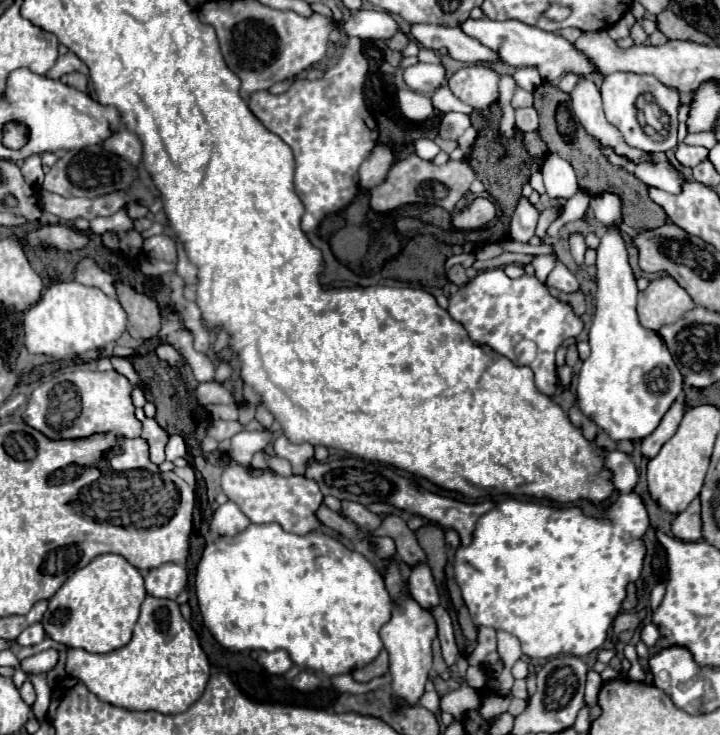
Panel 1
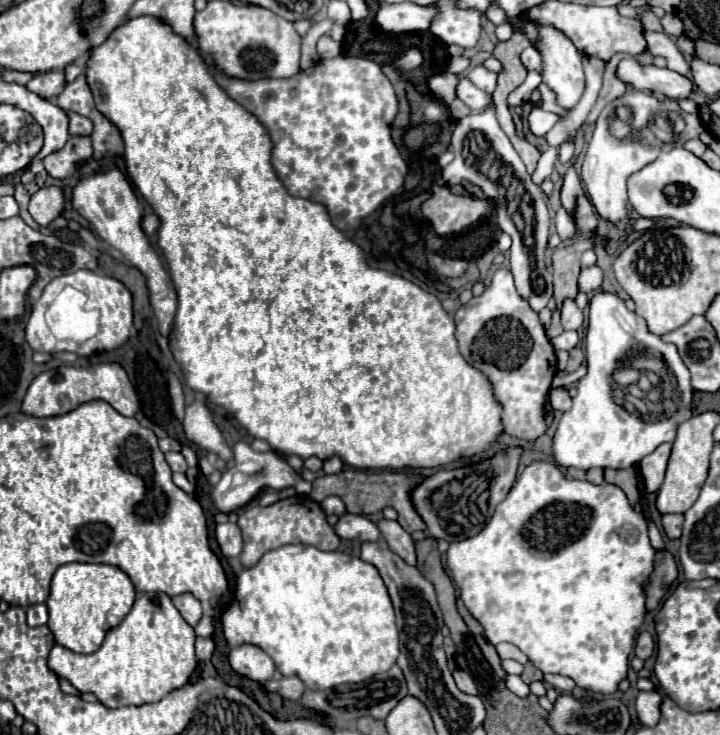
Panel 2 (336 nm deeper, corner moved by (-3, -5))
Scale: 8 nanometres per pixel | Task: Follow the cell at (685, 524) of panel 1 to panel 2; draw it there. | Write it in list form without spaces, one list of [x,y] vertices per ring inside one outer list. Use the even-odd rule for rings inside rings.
[[[662,515],[662,525],[664,525],[664,531],[670,539],[680,539],[684,515]]]

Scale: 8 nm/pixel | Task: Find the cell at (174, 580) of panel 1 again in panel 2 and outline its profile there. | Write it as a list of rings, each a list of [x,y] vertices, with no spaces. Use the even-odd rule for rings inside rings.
[[[182,593],[182,595],[176,595],[172,597],[176,609],[180,611],[180,615],[186,619],[188,625],[196,625],[202,617],[202,603],[192,595],[192,593]]]

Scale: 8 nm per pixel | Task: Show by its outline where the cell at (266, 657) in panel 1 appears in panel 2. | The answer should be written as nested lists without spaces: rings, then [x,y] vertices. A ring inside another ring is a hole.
[[[240,645],[236,649],[230,651],[230,665],[236,673],[258,681],[258,683],[266,683],[272,679],[276,667],[274,661],[256,645]]]

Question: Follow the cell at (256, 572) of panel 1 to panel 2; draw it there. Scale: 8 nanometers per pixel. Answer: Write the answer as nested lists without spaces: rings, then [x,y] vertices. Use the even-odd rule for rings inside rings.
[[[284,545],[280,549],[274,549],[266,555],[262,555],[262,559],[256,565],[244,567],[236,575],[234,597],[230,599],[230,603],[224,605],[224,611],[220,615],[220,623],[222,623],[222,633],[224,633],[230,647],[240,647],[244,643],[258,645],[262,651],[270,653],[272,661],[276,663],[278,671],[282,675],[296,675],[304,681],[304,685],[308,689],[316,689],[316,691],[332,689],[332,687],[344,685],[344,683],[360,683],[364,679],[370,679],[372,675],[384,673],[398,659],[398,629],[396,629],[396,621],[394,621],[394,607],[390,603],[390,597],[386,593],[386,585],[384,585],[382,577],[378,577],[378,571],[374,569],[374,565],[364,563],[362,559],[342,553],[342,551],[322,551],[312,545]]]

